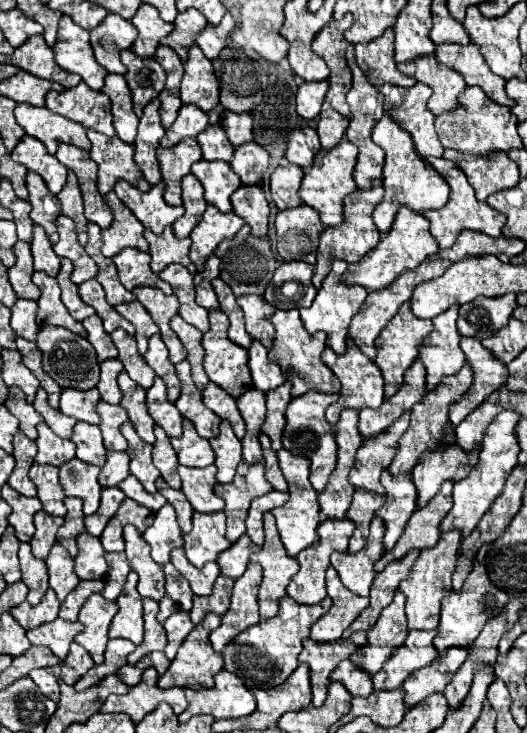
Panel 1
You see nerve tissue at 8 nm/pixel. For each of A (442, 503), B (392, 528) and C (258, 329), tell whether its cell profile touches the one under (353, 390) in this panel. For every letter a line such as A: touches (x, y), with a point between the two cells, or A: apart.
A: apart
B: apart
C: apart

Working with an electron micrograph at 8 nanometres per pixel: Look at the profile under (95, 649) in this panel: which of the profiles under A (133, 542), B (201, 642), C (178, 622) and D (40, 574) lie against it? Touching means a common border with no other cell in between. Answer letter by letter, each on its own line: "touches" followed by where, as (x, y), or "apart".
A: apart
B: apart
C: apart
D: apart

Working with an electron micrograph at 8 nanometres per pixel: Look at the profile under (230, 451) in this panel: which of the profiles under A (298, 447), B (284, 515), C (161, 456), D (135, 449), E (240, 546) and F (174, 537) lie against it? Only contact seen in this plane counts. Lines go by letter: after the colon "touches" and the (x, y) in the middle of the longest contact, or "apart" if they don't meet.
A: apart
B: apart
C: apart
D: apart
E: apart
F: apart

